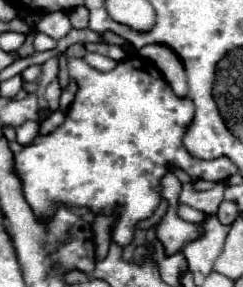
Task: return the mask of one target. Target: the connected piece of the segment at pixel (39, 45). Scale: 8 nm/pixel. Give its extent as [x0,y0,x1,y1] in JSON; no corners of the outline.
[35,34,57,52]

